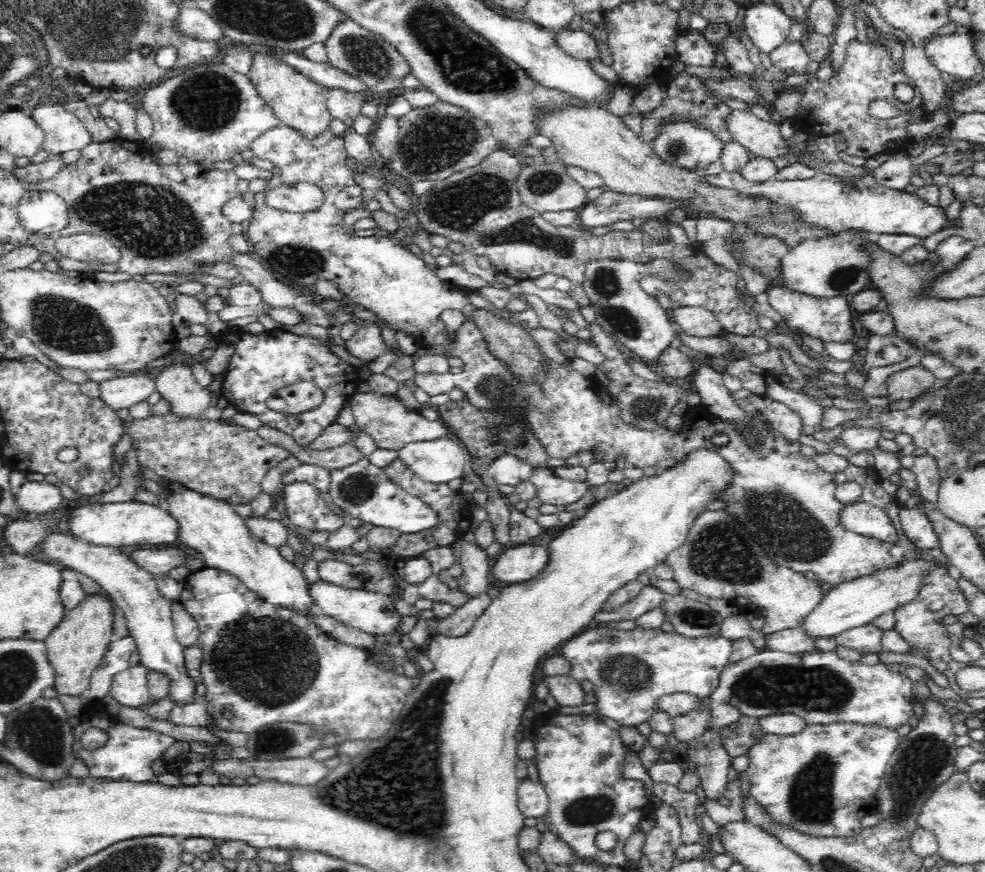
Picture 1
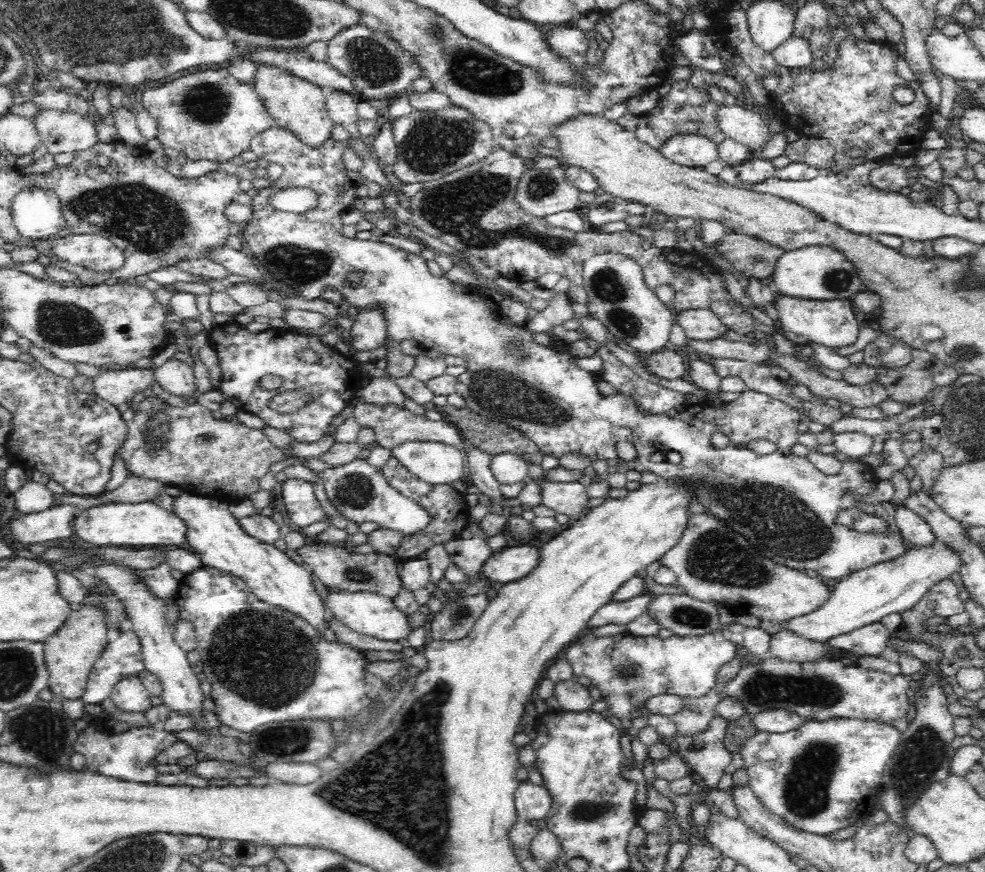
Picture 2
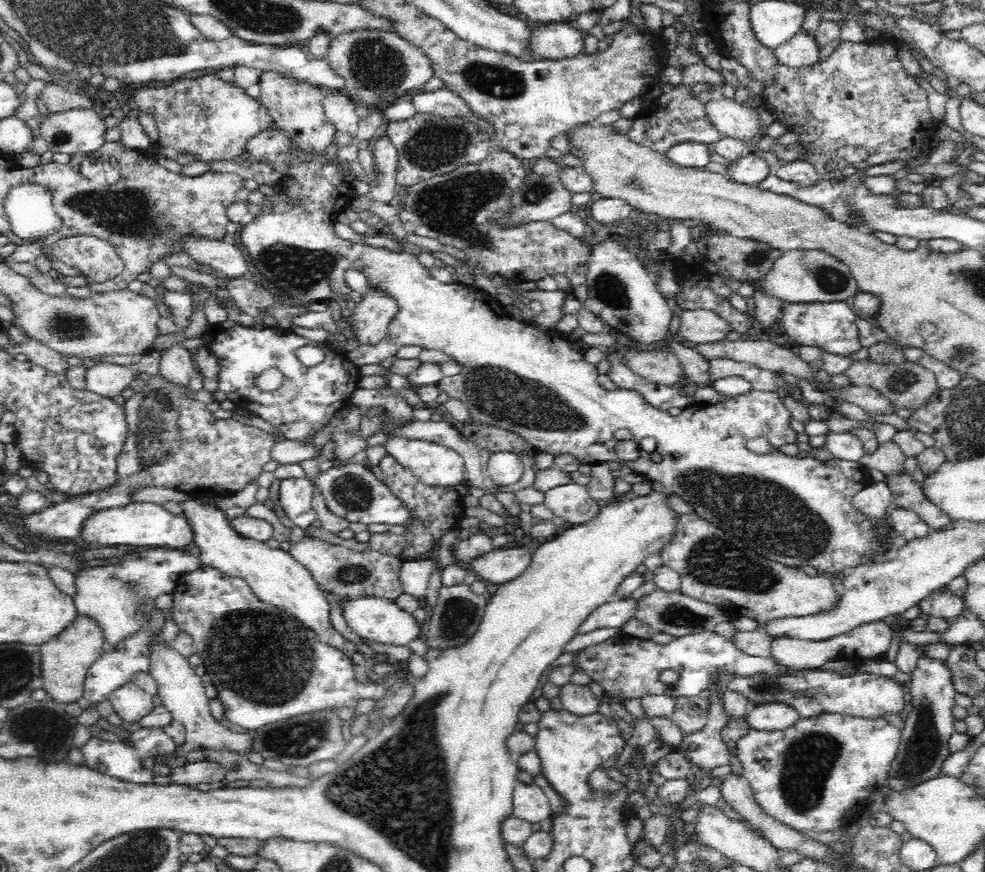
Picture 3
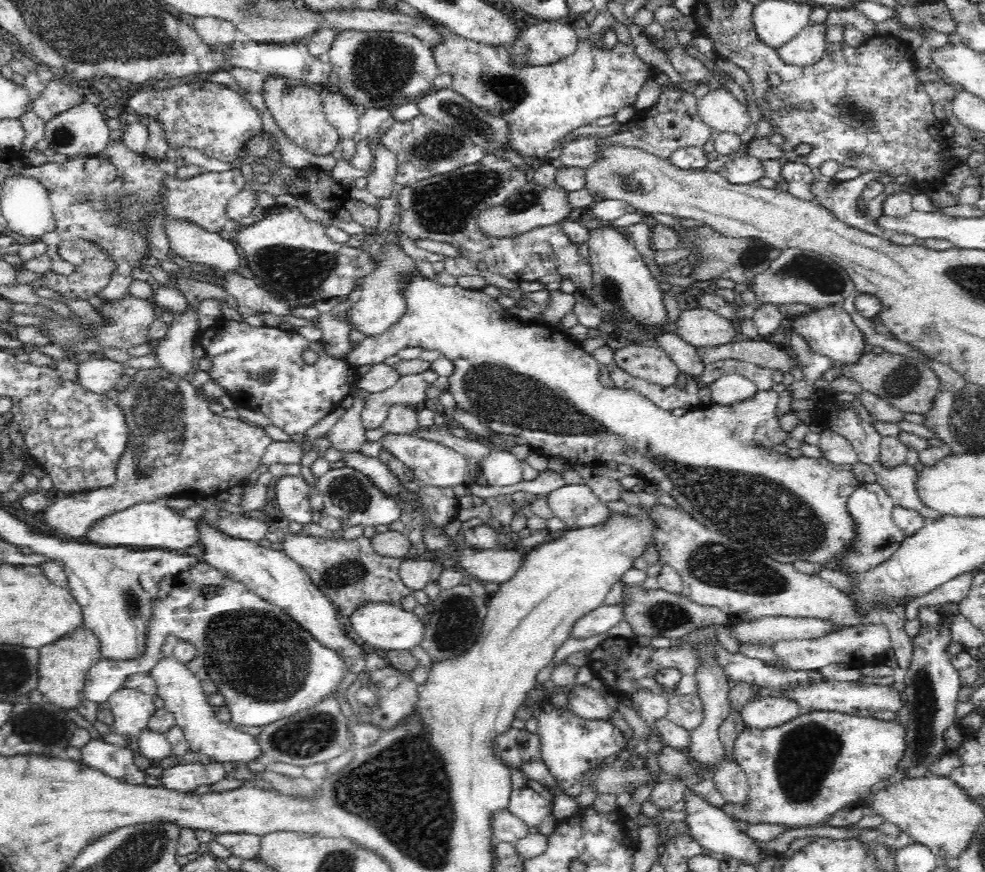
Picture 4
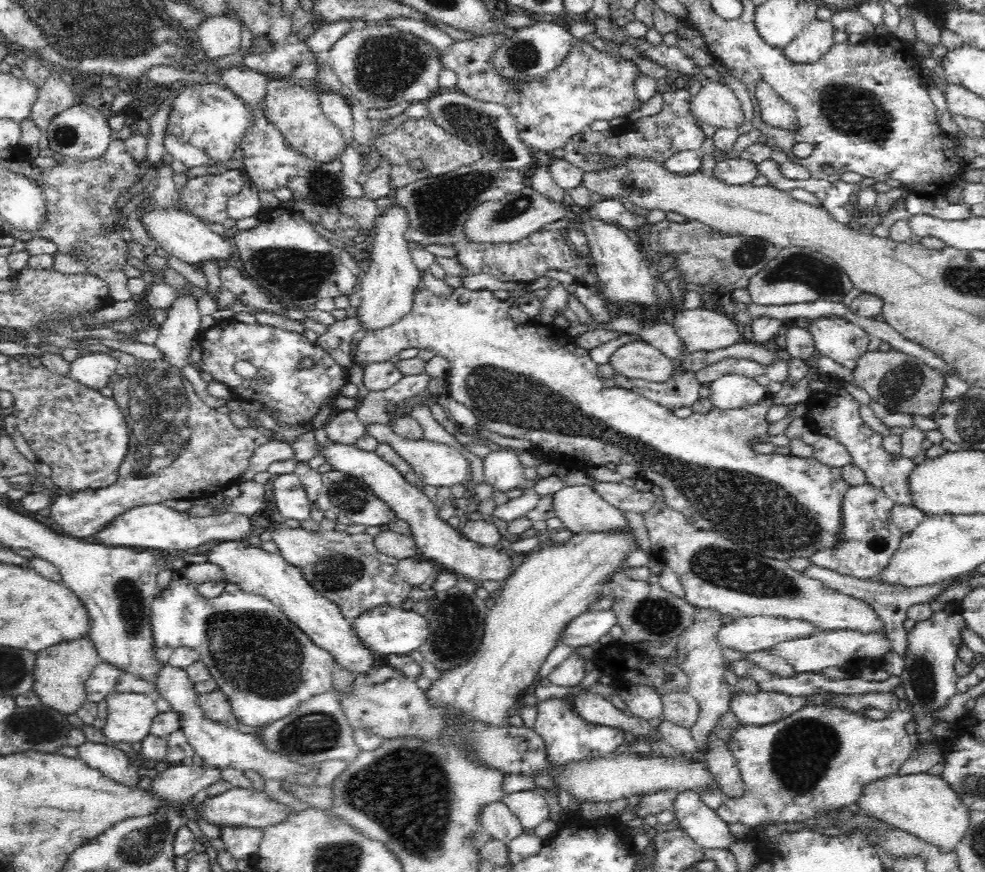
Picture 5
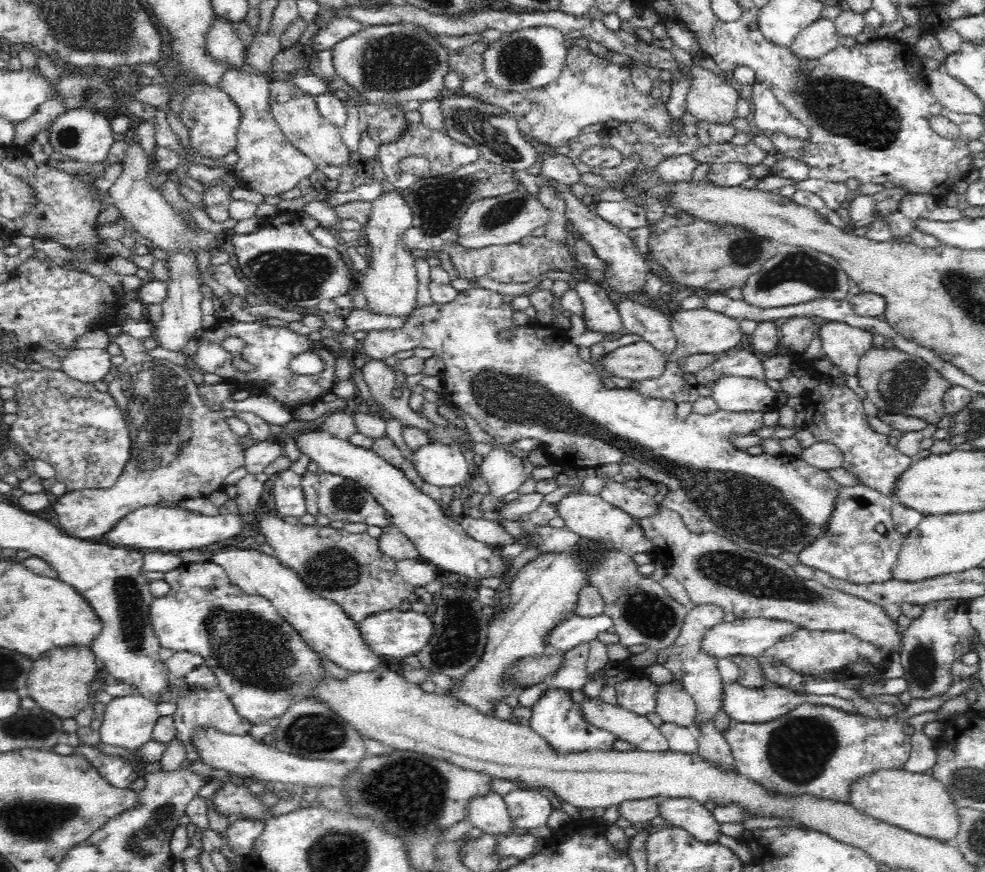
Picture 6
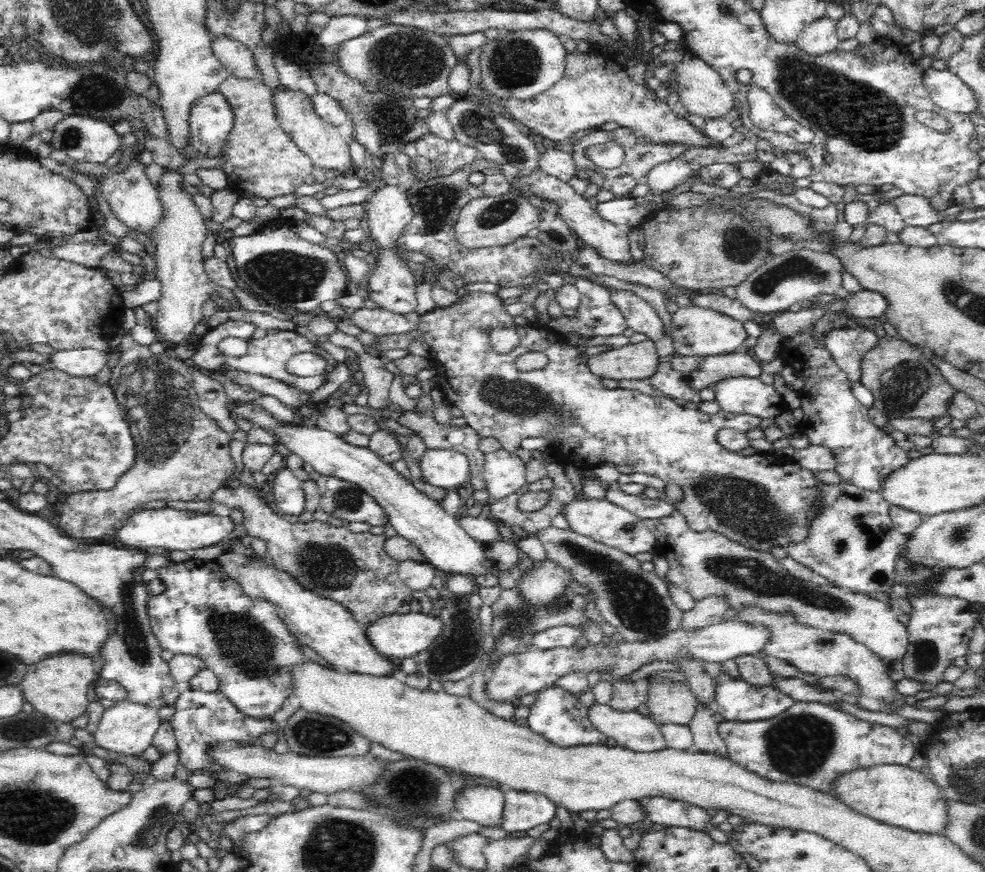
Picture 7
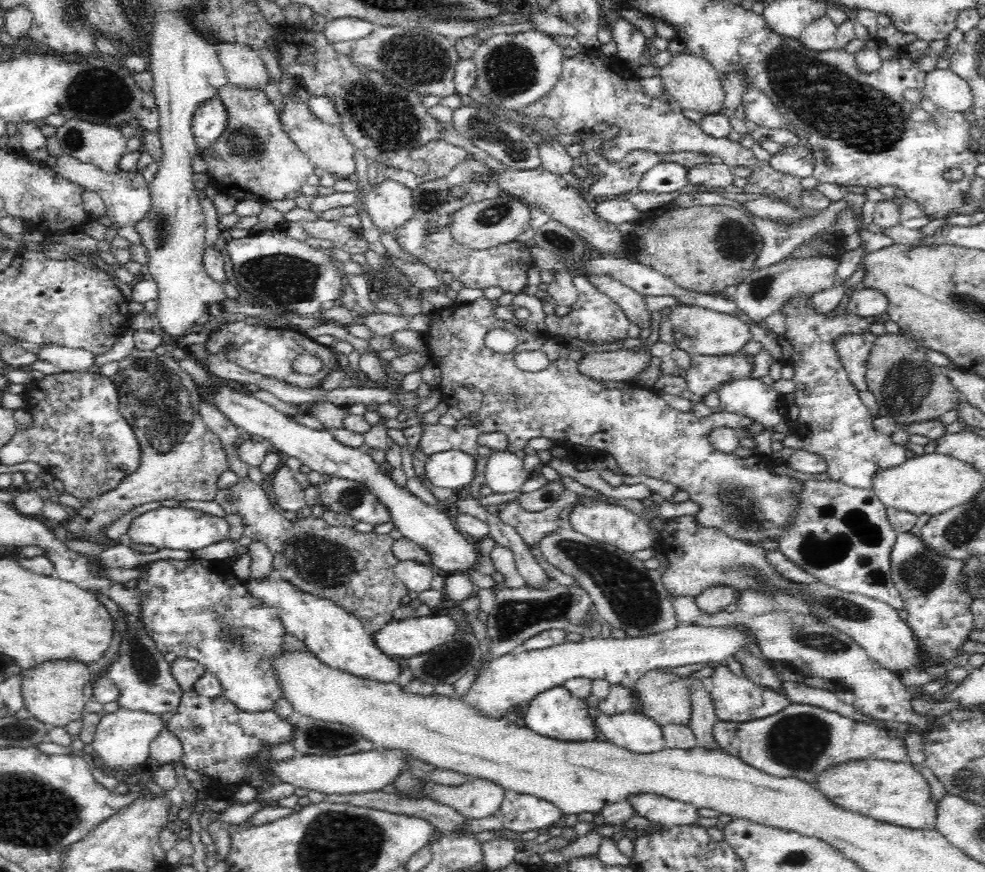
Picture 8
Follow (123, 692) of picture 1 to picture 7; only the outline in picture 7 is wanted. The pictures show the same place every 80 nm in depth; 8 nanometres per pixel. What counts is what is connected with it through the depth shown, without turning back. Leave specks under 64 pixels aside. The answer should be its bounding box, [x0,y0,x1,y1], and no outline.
[94,701,163,758]

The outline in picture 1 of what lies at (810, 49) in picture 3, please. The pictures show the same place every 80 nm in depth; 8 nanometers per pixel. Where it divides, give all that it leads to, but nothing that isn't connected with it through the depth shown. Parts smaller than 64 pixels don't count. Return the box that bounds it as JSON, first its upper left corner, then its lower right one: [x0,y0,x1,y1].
[770,41,810,75]

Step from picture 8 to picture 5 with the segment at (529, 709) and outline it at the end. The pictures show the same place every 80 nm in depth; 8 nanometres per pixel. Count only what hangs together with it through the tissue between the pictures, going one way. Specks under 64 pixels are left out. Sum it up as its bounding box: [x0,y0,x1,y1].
[534,698,624,766]

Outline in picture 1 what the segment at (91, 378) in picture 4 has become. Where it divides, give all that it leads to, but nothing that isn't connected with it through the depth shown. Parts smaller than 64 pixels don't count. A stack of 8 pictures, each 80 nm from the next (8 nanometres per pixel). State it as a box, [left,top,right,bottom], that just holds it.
[99,370,155,409]

